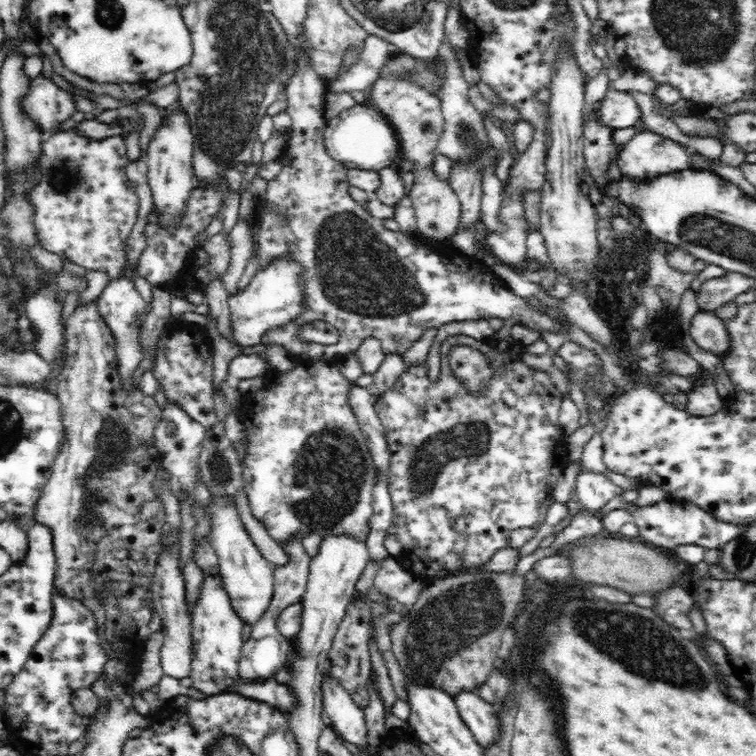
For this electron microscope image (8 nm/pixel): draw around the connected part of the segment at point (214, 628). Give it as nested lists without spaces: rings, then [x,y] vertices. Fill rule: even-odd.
[[[203,574],[203,582],[198,592],[198,600],[191,608],[191,636],[193,641],[193,661],[189,677],[191,686],[205,696],[232,692],[241,682],[239,660],[242,657],[242,624],[244,621],[231,605],[230,596],[224,588],[222,577]]]

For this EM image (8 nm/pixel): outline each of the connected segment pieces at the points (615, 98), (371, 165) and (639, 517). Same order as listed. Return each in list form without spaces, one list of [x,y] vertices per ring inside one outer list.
[[[610,88],[605,96],[597,110],[600,122],[614,129],[637,126],[642,113],[639,104],[629,92]]]
[[[355,105],[341,112],[336,118],[327,122],[324,136],[328,155],[348,170],[379,172],[384,168],[399,165],[403,158],[395,130],[373,106]]]
[[[667,499],[655,505],[638,507],[632,510],[632,522],[640,530],[647,544],[658,548],[674,549],[679,545],[696,545],[712,550],[721,548],[744,534],[744,526],[722,523],[698,505],[682,499]]]

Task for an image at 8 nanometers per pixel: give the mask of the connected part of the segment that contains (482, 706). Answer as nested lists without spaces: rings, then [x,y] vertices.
[[[472,690],[457,693],[453,699],[457,703],[458,714],[477,743],[483,747],[492,745],[501,734],[496,705],[486,702]]]

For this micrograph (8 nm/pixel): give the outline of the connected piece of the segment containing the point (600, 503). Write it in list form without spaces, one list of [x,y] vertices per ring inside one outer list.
[[[587,469],[579,472],[575,482],[575,494],[582,507],[586,509],[593,516],[598,514],[608,504],[614,497],[619,496],[623,493],[622,489],[617,485],[614,485],[612,481],[602,474],[595,474],[594,472],[589,472]]]

